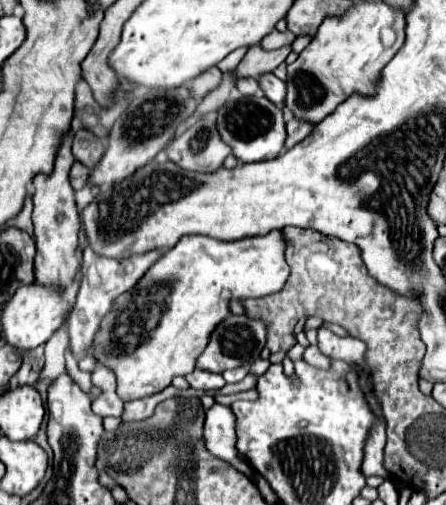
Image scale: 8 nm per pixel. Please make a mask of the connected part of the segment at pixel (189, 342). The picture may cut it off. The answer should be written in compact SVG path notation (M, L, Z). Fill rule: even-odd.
M274 230L266 236L250 236L234 242L222 242L210 236L184 236L172 250L164 252L132 290L114 300L112 310L102 318L100 330L90 346L94 360L116 374L118 396L124 402L146 398L170 386L174 376L190 374L196 368L196 358L206 348L212 330L230 314L232 300L262 298L284 288L290 274L284 250L284 234Z

